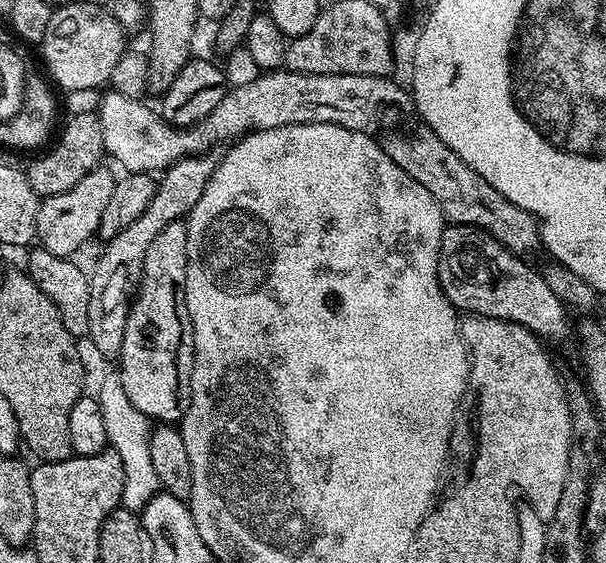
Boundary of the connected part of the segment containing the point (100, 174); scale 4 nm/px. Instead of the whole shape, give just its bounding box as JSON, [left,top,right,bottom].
[37,165,117,256]

